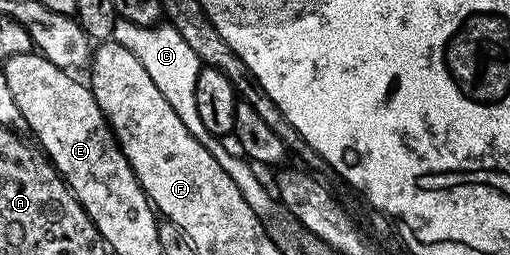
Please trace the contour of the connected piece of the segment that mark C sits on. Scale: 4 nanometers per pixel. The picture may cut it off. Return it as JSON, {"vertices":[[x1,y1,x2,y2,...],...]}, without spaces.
{"vertices":[[119,20,114,25,113,41,118,42,124,48,128,48,128,52,132,52,138,57,140,64,144,64,144,69,148,71,148,76,152,76,156,88,168,92,172,108,180,116,180,120,183,120,193,138,198,139,208,152,212,152,212,156,216,158,220,168,224,168,224,172,228,172,228,176,232,176,232,184,236,184,236,188,240,188,244,200,248,200,248,204,257,212,259,218,269,219,269,214,273,212,274,206,276,207,276,198,271,187,267,183,266,187,258,179,257,172,259,173,259,171,245,157,239,156,237,153,234,155,232,151,226,150,225,145,227,143,221,138,215,138,214,134,208,132,208,128,201,123,196,107,196,79,202,65,199,57,196,56,196,52,193,52,192,48,185,43,184,38,180,36,176,28,172,28,168,24,134,26,131,22]]}

